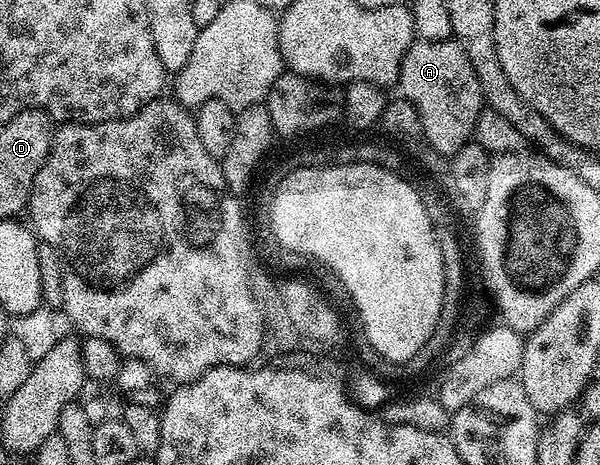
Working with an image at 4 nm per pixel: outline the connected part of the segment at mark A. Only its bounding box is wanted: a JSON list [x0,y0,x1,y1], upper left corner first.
[397,39,484,155]

